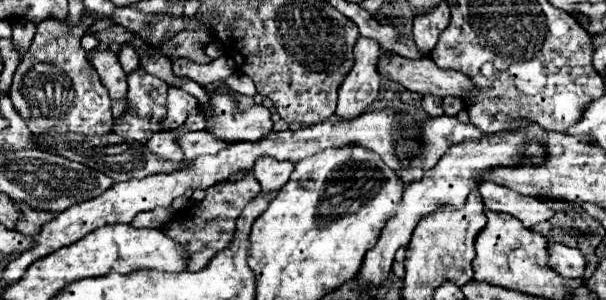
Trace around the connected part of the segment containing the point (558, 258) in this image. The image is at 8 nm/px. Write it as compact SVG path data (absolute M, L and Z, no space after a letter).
M548 243L552 267L562 277L582 277L586 271L586 257L580 249L566 247L562 243Z

